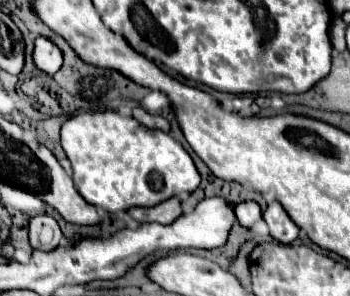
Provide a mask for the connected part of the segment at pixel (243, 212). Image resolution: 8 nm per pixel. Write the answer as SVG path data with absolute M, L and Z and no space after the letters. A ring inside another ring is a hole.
M243 201L243 203L239 203L235 207L235 213L237 213L237 221L243 227L253 227L253 223L261 219L261 207L255 201Z

